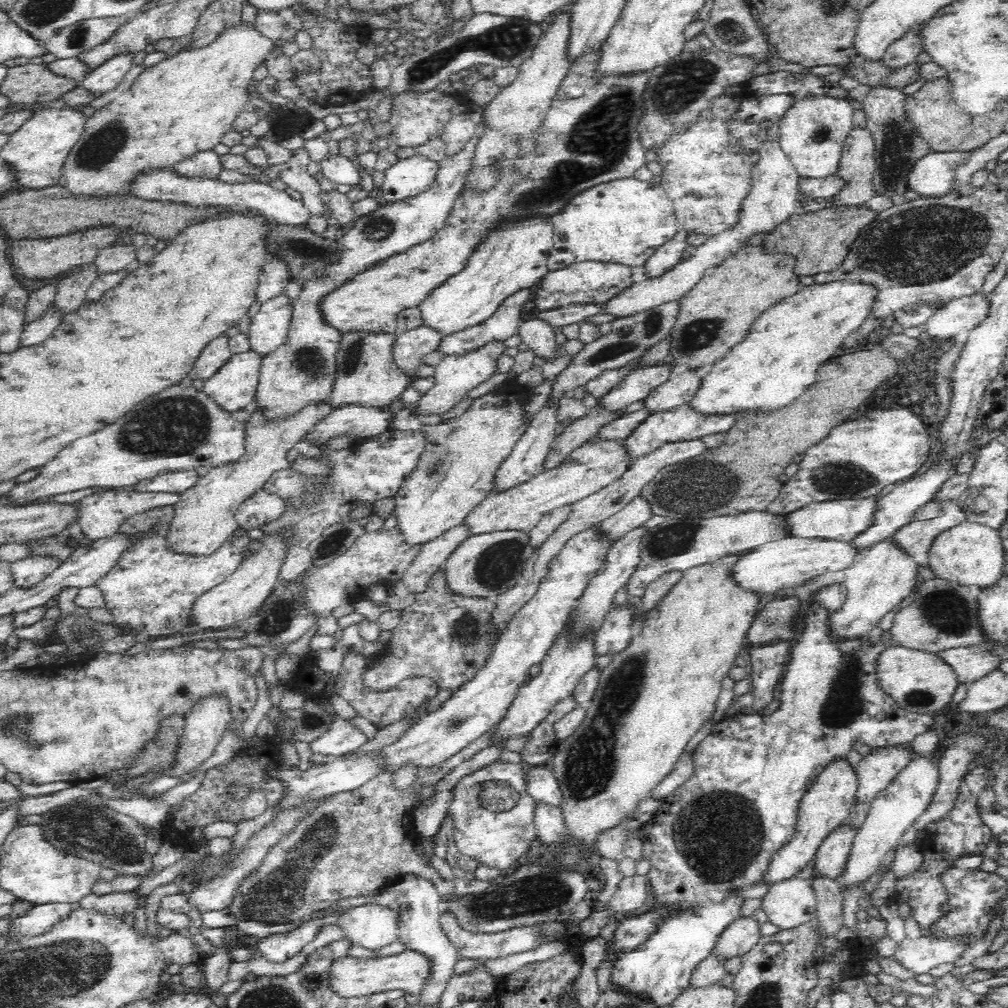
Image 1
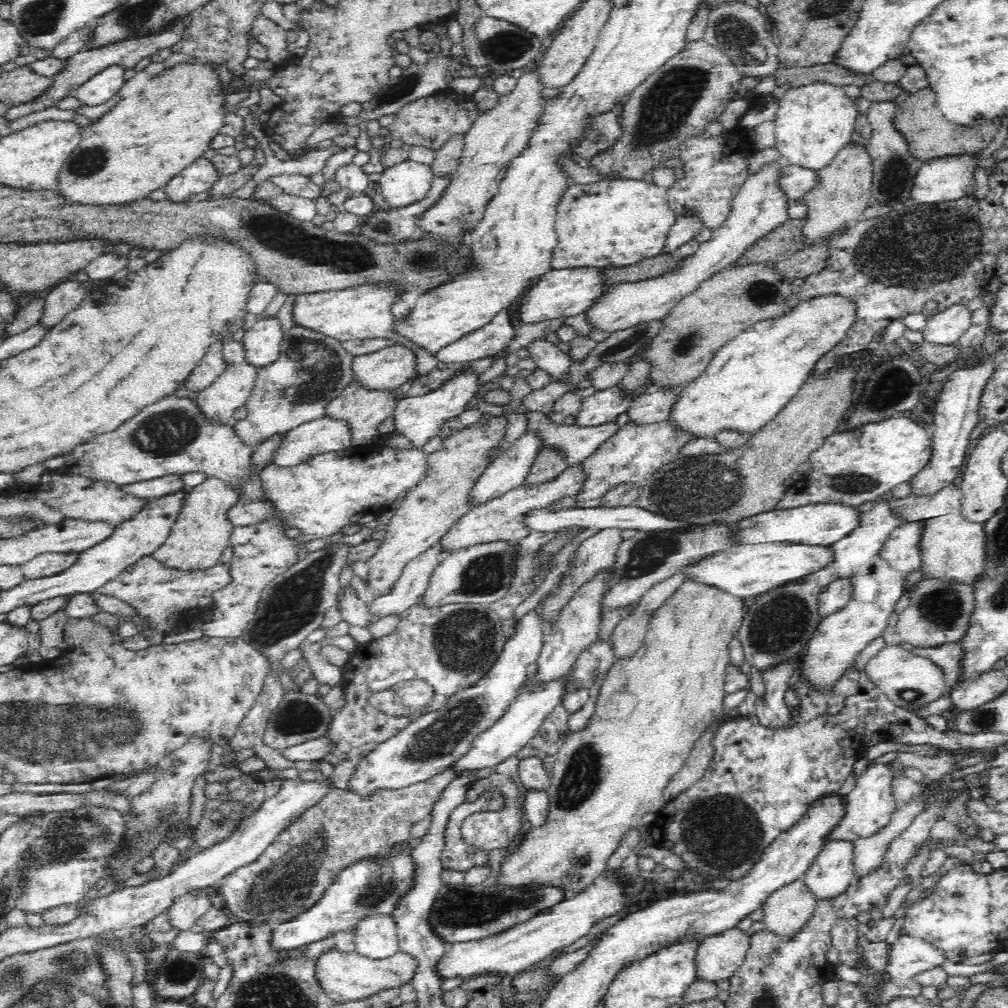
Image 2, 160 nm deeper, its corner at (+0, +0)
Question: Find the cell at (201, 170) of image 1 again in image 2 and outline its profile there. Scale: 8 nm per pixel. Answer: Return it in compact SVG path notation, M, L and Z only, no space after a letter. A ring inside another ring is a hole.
M202 155L190 166L175 174L162 188L170 201L186 202L193 194L210 191L221 176L212 159Z

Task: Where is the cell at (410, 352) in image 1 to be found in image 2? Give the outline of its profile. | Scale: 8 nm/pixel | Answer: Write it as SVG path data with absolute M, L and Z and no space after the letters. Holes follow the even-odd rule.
M390 344L372 354L358 356L353 361L353 378L356 383L364 383L374 389L394 389L402 386L418 375L416 369L416 352L404 344Z

